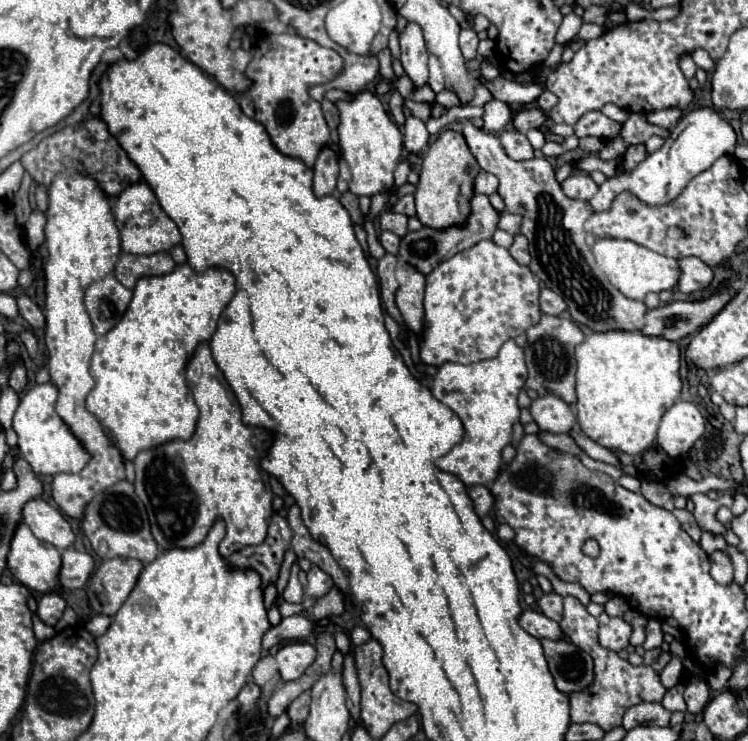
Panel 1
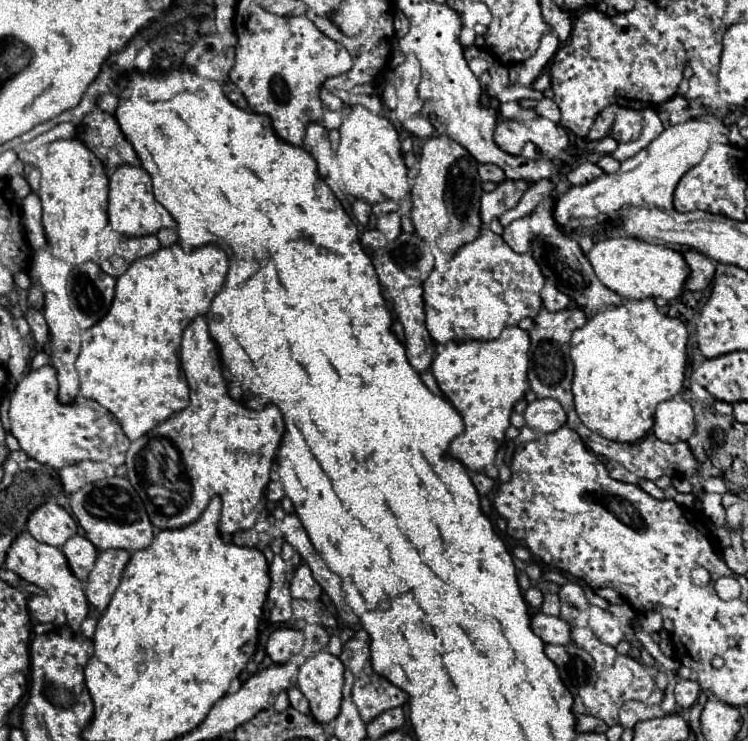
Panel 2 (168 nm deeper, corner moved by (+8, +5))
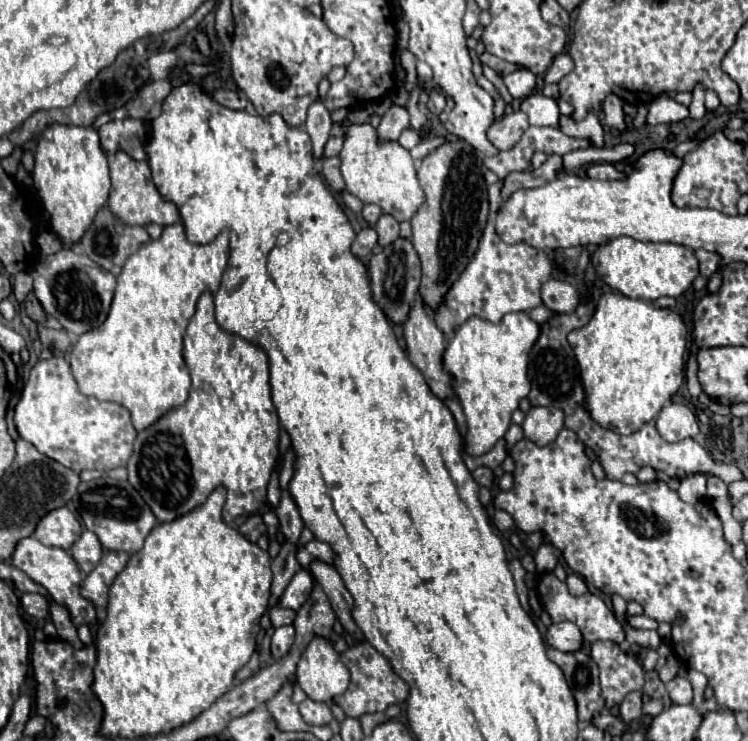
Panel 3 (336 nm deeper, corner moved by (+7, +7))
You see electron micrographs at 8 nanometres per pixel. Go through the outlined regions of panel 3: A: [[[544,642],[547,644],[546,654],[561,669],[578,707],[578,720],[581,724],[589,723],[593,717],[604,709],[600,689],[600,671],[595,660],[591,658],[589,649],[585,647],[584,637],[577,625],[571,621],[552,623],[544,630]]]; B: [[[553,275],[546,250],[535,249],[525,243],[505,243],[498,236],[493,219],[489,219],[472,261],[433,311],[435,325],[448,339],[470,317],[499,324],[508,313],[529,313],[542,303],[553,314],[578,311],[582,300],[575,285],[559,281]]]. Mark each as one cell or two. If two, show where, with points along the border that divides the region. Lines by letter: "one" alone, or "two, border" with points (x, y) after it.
A: two, border (547, 646), (553, 646), (566, 652), (584, 647)
B: two, border (553, 276), (540, 289), (542, 302)

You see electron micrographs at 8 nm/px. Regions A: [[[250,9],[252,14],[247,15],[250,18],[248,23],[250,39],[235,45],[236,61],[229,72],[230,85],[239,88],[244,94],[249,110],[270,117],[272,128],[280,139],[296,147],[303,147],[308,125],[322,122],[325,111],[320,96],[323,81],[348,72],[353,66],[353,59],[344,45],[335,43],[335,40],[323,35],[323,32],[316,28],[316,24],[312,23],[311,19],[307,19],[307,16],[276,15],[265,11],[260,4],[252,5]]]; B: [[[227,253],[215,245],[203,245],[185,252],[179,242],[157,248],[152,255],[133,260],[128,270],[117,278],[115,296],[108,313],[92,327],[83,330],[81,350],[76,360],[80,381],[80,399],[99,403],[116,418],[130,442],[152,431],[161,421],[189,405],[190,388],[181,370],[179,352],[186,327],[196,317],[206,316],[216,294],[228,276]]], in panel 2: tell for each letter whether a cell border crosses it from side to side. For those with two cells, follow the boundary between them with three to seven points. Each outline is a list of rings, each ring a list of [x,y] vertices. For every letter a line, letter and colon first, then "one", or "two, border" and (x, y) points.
A: one
B: one

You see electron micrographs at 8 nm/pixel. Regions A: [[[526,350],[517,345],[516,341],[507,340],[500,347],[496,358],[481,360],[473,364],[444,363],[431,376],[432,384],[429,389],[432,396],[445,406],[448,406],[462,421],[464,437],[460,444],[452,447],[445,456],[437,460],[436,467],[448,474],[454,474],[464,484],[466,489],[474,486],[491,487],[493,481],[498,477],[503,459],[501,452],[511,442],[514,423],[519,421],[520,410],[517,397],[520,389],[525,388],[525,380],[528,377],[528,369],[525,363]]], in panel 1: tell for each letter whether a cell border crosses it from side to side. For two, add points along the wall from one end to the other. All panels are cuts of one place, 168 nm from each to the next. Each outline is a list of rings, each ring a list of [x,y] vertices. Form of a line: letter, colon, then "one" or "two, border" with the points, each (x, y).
A: one

